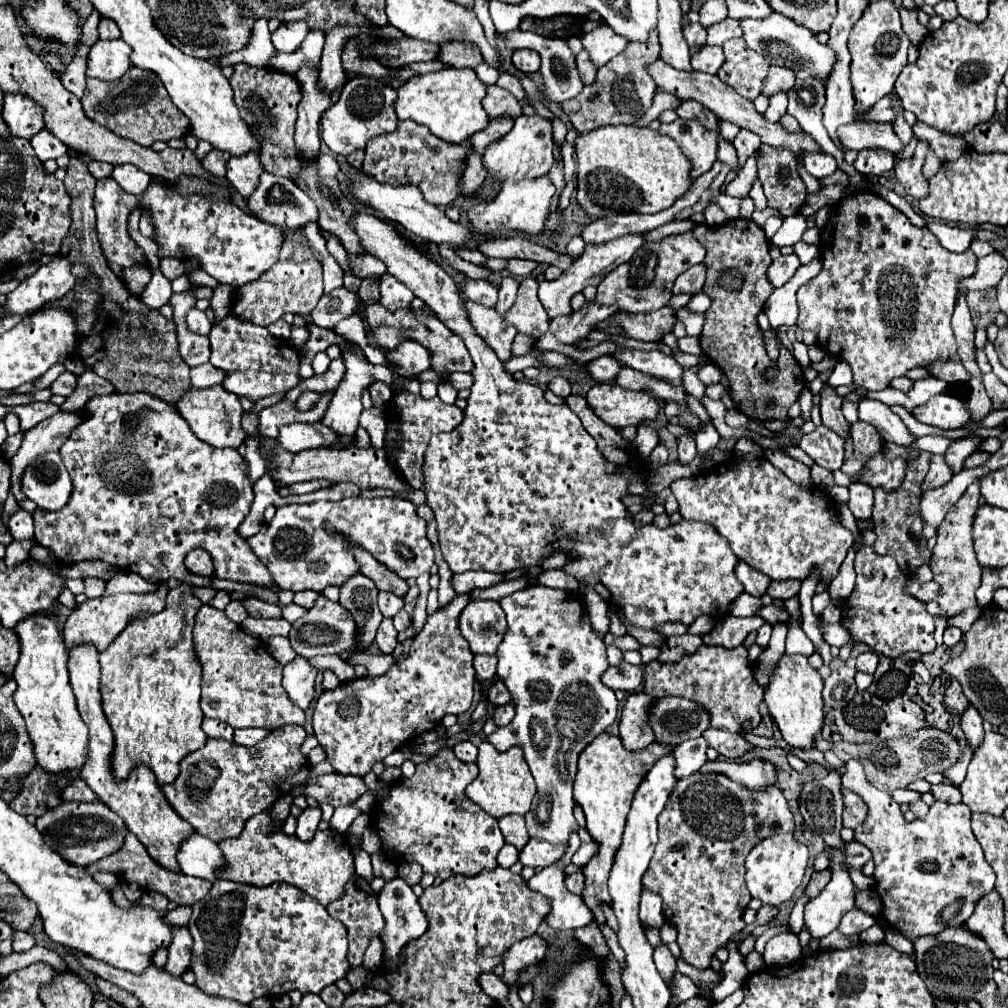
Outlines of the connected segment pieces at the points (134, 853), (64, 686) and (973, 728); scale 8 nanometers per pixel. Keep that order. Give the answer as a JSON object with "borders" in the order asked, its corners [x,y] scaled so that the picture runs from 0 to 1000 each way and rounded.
{"borders":[[[[127,826],[125,828],[125,834],[123,834],[123,840],[113,846],[113,850],[103,850],[101,854],[97,854],[97,858],[87,858],[85,860],[87,866],[95,866],[95,864],[107,864],[107,866],[113,866],[119,874],[135,874],[143,884],[157,884],[161,888],[165,888],[169,894],[175,894],[177,898],[192,898],[194,894],[198,894],[210,880],[208,874],[200,874],[200,872],[192,872],[192,870],[187,870],[187,868],[181,868],[181,866],[169,866],[165,864],[163,860],[159,860],[147,846],[145,846],[145,840],[131,828]]],[[[46,610],[26,612],[26,616],[16,620],[14,626],[18,628],[22,640],[20,654],[12,666],[12,674],[18,680],[14,697],[24,711],[28,729],[34,737],[36,759],[50,769],[58,769],[54,785],[62,789],[63,781],[67,781],[73,773],[79,773],[79,765],[87,749],[87,721],[79,713],[67,676],[67,646],[54,616]]],[[[962,699],[958,703],[958,707],[954,707],[952,713],[954,713],[952,719],[954,719],[954,725],[956,725],[960,737],[964,739],[964,743],[968,743],[970,741],[970,735],[974,735],[974,727],[976,727],[972,707],[966,703],[966,699]]]]}

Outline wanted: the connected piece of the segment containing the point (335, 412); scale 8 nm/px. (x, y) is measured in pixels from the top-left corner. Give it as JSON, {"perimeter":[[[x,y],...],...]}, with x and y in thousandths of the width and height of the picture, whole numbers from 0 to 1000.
{"perimeter":[[[339,346],[339,352],[341,356],[341,362],[343,362],[343,370],[327,398],[327,406],[323,408],[323,414],[319,416],[321,422],[325,422],[327,426],[331,426],[331,430],[335,430],[337,434],[337,441],[335,443],[341,443],[349,438],[351,430],[353,430],[353,424],[355,424],[355,416],[357,416],[357,410],[359,410],[359,390],[373,378],[381,378],[385,382],[389,382],[389,378],[395,378],[399,384],[403,384],[403,388],[407,390],[417,390],[417,378],[399,378],[397,374],[391,374],[391,370],[387,370],[387,366],[383,362],[369,362],[367,358],[363,358],[363,354],[359,350],[353,350],[349,346]]]}

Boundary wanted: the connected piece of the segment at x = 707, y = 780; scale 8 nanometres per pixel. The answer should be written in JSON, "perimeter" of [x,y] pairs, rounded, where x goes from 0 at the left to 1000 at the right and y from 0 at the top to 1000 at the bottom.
{"perimeter":[[[688,767],[681,773],[675,773],[667,787],[661,803],[653,809],[653,828],[655,834],[651,838],[649,850],[637,870],[639,880],[651,884],[659,892],[659,910],[673,922],[673,938],[677,941],[677,949],[690,961],[700,961],[706,955],[708,945],[714,939],[722,939],[724,934],[736,934],[744,926],[736,924],[740,916],[736,914],[736,906],[746,892],[740,876],[738,876],[738,852],[744,842],[768,828],[768,826],[786,826],[788,814],[782,803],[782,795],[776,785],[770,781],[760,781],[754,785],[746,785],[736,777],[722,773],[720,769],[694,769]]]}

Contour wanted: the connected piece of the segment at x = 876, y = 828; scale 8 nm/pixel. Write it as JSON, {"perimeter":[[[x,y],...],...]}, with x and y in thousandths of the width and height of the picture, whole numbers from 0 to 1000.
{"perimeter":[[[841,755],[839,761],[841,765],[835,771],[835,779],[847,783],[861,799],[861,811],[855,818],[847,822],[847,832],[851,836],[855,834],[855,838],[859,838],[867,848],[867,884],[875,894],[875,910],[881,914],[885,922],[891,922],[891,926],[895,926],[901,934],[907,934],[917,928],[931,928],[938,920],[956,918],[958,912],[966,906],[968,896],[986,882],[988,874],[986,864],[974,850],[974,842],[962,822],[962,803],[956,797],[942,799],[929,795],[927,799],[923,799],[923,805],[917,813],[899,814],[895,811],[893,799],[885,793],[885,789],[861,777],[857,763],[851,755]]]}

